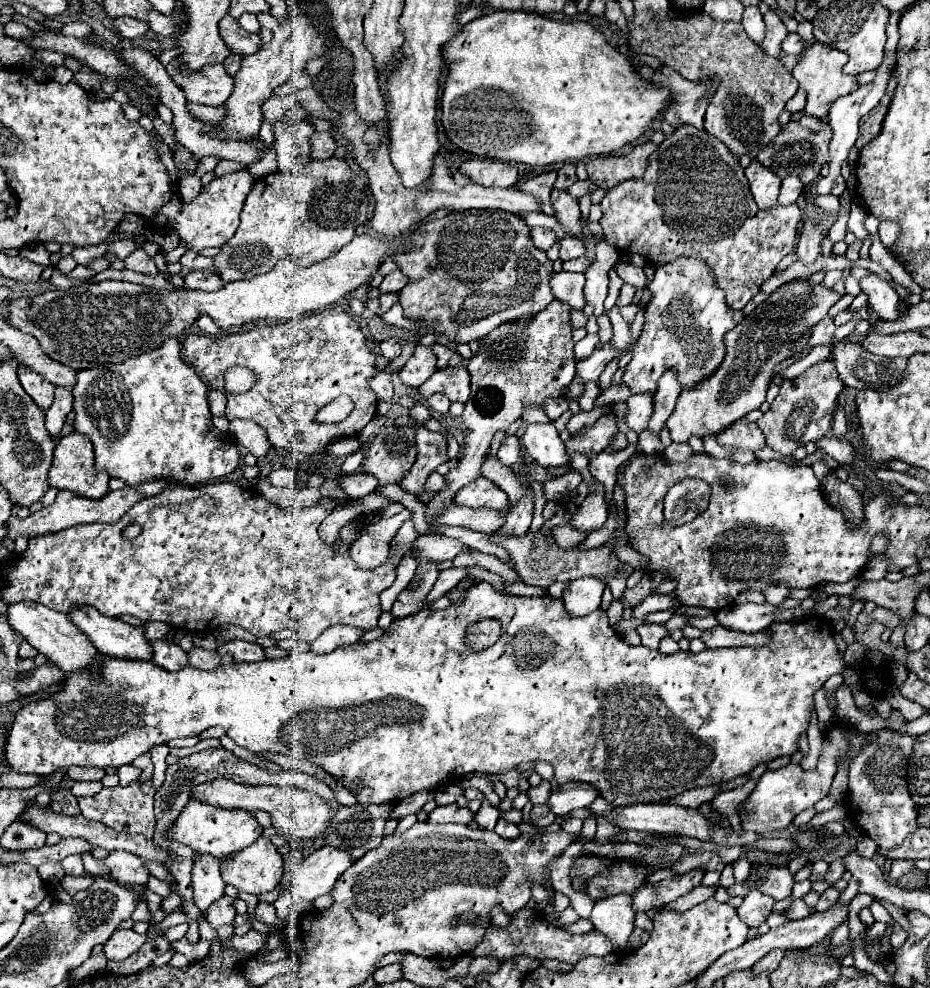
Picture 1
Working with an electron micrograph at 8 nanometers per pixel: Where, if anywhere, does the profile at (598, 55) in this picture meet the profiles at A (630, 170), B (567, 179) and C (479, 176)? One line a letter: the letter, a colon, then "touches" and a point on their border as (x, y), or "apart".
A: touches (601, 156)
B: touches (568, 162)
C: touches (494, 159)

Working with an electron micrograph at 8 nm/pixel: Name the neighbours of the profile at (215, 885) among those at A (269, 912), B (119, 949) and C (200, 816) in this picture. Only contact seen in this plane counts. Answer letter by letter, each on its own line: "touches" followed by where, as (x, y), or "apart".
A: apart
B: apart
C: touches (210, 855)

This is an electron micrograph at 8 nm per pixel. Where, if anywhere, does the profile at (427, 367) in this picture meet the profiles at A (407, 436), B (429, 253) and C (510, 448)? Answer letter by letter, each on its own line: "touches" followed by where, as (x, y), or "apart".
A: apart
B: touches (410, 357)
C: apart

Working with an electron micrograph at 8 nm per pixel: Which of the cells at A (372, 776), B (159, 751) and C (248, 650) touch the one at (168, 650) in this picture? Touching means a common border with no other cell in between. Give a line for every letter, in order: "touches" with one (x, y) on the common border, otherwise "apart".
A: touches (166, 669)
B: apart
C: apart

